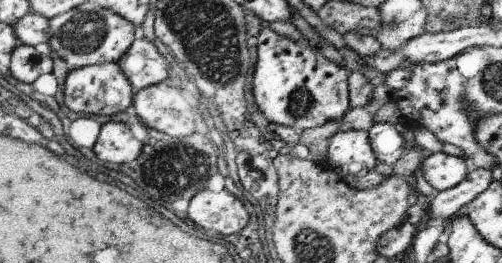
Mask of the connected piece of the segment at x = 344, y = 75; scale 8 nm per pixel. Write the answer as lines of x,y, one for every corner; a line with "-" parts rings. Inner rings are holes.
266,26
258,35
258,47
256,47
256,65
252,75
254,77
252,89
256,103
267,121
276,125
289,126
298,132
326,125
328,121
341,121
342,117
351,109
349,103
349,74
348,69
338,66
335,62
326,58
321,48
311,46
306,37
292,41
288,37
278,35
270,27

